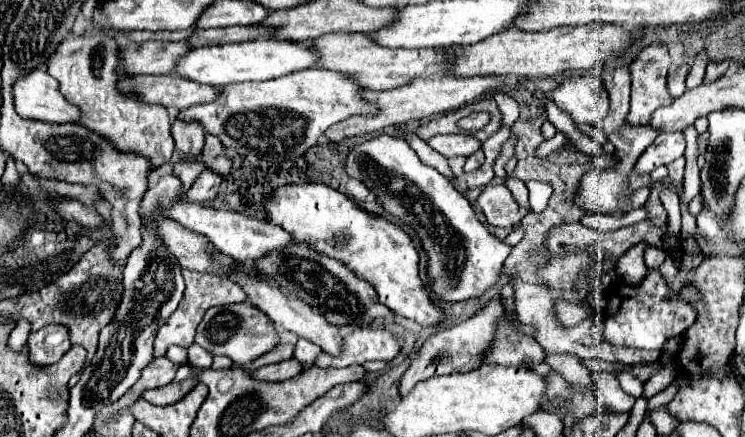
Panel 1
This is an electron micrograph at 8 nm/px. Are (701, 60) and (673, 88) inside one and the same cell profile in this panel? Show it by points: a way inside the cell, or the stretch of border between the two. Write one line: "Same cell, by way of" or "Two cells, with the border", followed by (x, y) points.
Two cells, with the border (687, 89), (686, 78), (689, 74), (690, 62)

